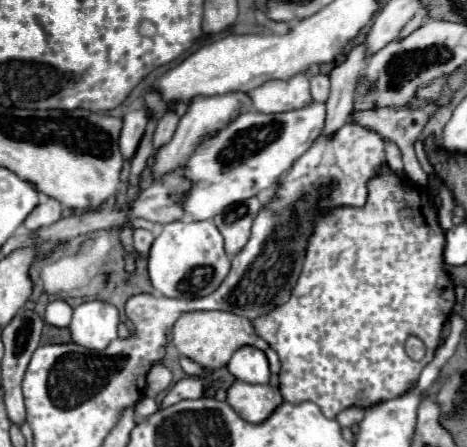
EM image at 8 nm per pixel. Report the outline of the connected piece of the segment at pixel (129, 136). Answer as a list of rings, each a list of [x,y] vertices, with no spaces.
[[[145,107],[129,111],[123,117],[123,131],[121,131],[119,147],[121,147],[121,153],[123,153],[125,159],[131,159],[135,155],[137,145],[139,145],[139,141],[143,137],[147,121],[149,121],[149,113],[147,113]]]

